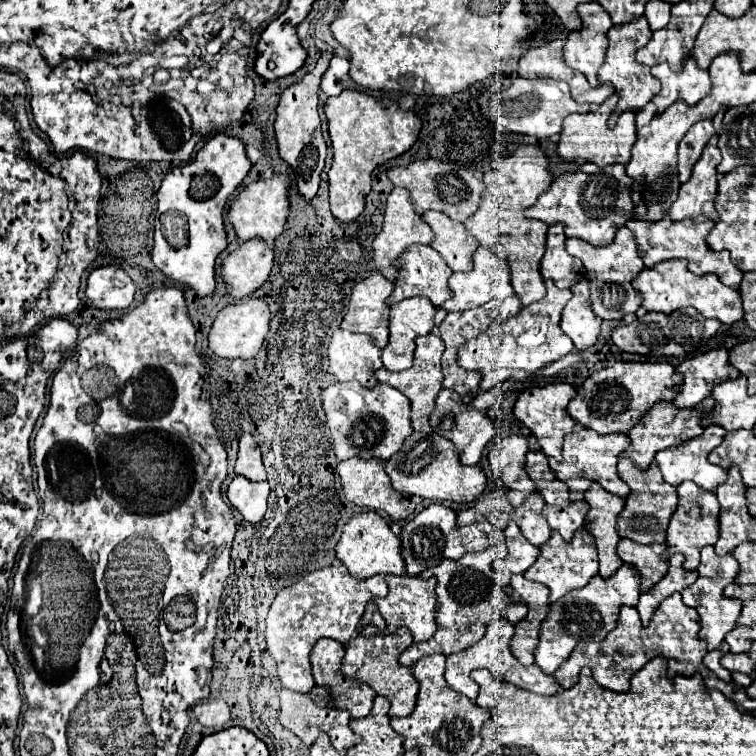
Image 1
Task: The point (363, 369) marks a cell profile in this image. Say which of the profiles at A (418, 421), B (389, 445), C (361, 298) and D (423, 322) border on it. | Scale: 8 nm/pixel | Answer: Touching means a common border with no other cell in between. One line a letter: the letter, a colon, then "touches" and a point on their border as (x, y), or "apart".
A: touches (375, 375)
B: touches (360, 383)
C: touches (365, 334)
D: touches (381, 357)

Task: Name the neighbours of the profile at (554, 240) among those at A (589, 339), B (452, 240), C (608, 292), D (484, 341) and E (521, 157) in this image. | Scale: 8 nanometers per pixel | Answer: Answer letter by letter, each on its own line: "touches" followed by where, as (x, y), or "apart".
A: touches (578, 282)
B: apart
C: touches (576, 257)
D: touches (557, 285)
E: touches (543, 255)

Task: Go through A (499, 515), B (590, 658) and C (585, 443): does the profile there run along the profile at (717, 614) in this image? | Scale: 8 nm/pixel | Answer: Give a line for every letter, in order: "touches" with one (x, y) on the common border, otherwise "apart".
A: apart
B: touches (698, 620)
C: apart

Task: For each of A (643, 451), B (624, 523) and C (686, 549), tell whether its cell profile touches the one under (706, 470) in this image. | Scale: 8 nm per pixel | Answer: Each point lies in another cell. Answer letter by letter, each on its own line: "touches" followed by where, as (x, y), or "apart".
A: touches (680, 442)
B: touches (663, 475)
C: touches (697, 484)

